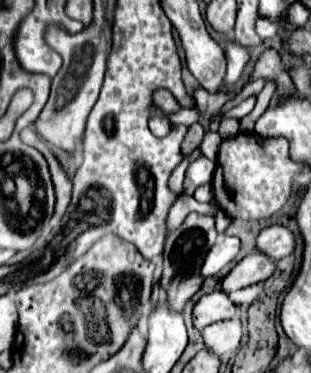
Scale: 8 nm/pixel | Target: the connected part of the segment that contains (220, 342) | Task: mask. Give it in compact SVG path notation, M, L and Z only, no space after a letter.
M224 320L224 322L216 322L214 326L208 326L202 330L202 338L204 338L204 348L216 356L224 356L234 352L240 346L240 338L242 338L242 326L240 320Z

